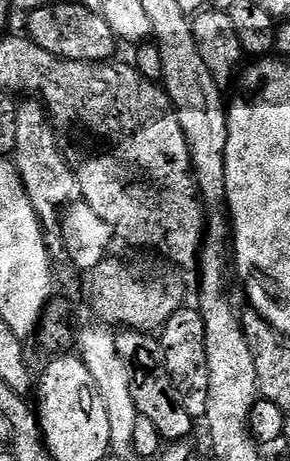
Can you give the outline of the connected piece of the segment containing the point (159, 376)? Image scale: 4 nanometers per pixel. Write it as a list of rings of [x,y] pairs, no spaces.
[[[121,330],[116,333],[119,354],[131,370],[131,398],[135,398],[138,416],[151,418],[159,429],[162,441],[189,440],[192,437],[195,419],[187,412],[176,388],[175,379],[168,373],[165,347],[156,335],[147,332]]]

